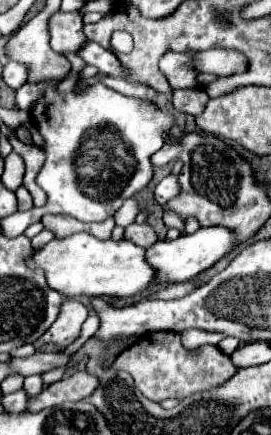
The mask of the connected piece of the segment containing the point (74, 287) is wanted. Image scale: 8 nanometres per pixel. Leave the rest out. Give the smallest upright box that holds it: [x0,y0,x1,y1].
[28,233,156,297]

